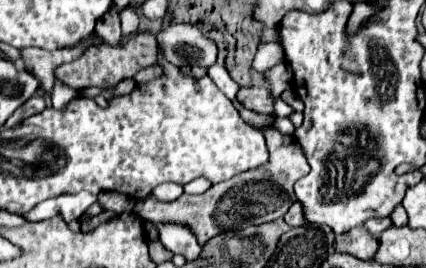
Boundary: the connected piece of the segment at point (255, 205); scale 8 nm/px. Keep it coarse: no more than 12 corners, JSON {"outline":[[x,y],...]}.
{"outline":[[264,128],[268,164],[198,196],[134,212],[188,226],[200,246],[226,228],[282,218],[310,166],[296,138]]}

